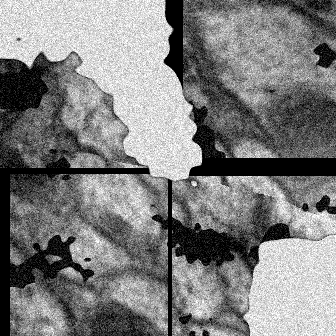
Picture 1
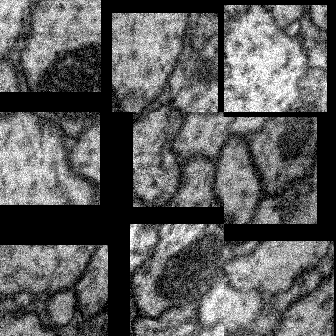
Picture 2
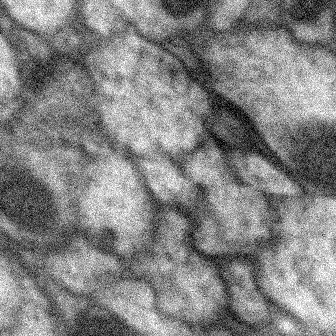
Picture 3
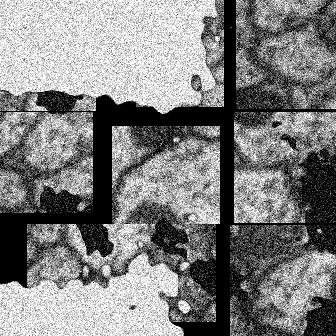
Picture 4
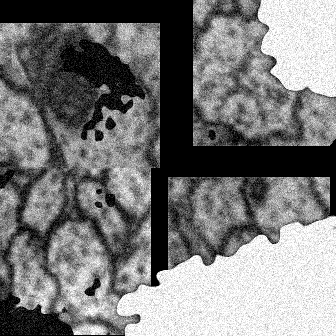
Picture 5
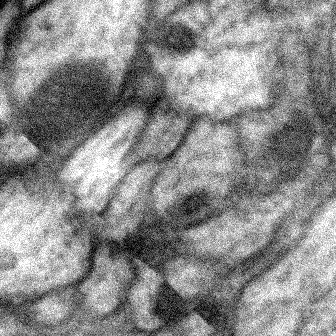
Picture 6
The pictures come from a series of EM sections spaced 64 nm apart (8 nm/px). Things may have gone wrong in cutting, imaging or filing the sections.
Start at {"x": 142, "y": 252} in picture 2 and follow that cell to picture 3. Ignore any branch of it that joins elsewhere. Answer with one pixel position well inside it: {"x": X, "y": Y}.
{"x": 246, "y": 303}

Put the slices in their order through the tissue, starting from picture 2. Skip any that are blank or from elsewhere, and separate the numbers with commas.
2, 6, 1, 5, 3, 4

